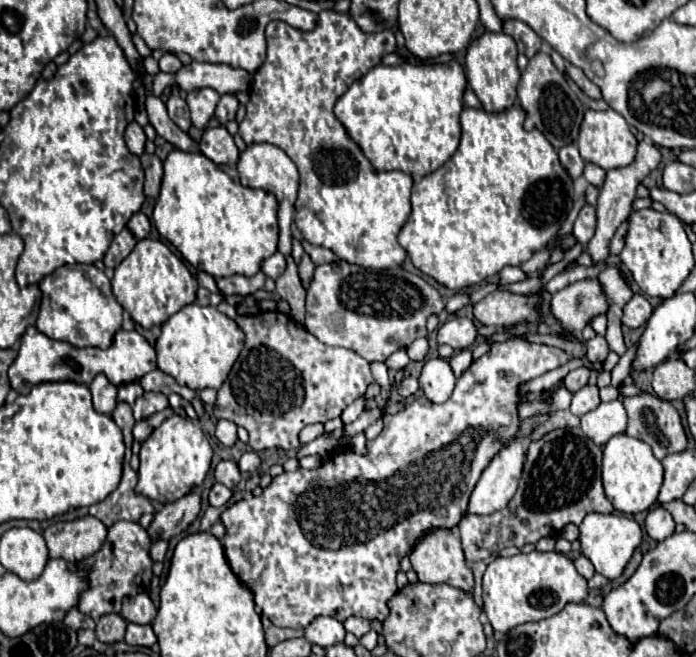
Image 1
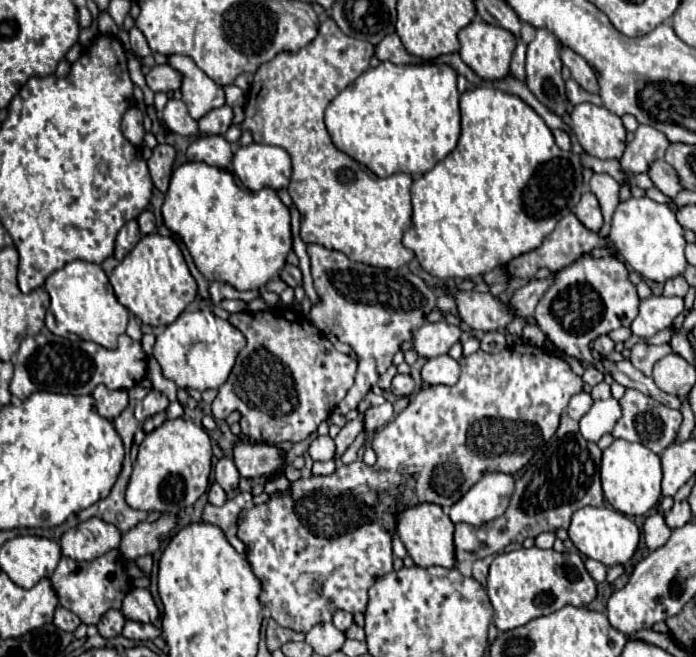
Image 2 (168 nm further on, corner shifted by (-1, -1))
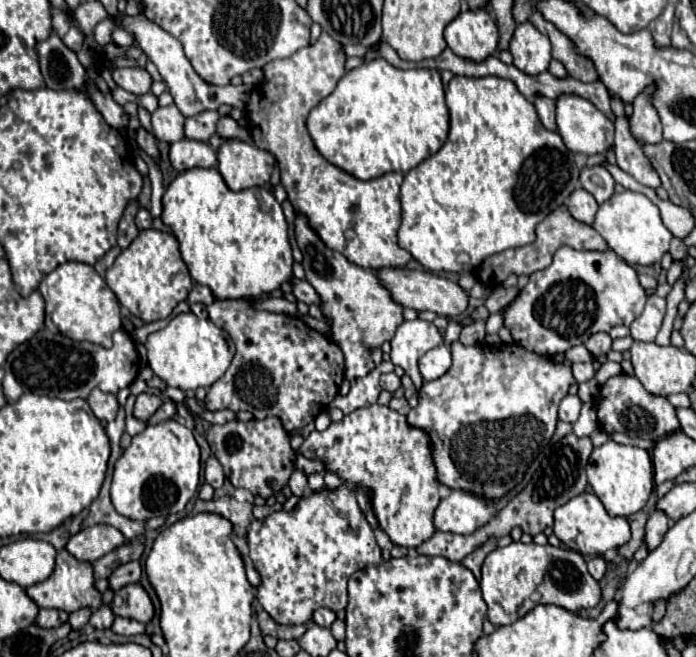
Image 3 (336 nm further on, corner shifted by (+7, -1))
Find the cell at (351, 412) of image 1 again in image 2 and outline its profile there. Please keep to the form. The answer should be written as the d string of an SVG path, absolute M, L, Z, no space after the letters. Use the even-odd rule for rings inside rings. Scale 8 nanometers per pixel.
M307 244L307 254L311 260L313 284L321 298L321 302L311 308L309 322L313 322L325 334L333 332L341 342L349 344L359 360L355 384L337 406L341 414L347 414L359 406L359 400L391 366L401 342L409 340L413 330L427 320L427 314L435 308L437 296L415 274L403 276L399 270L385 270L353 262L343 252L327 250L319 244Z

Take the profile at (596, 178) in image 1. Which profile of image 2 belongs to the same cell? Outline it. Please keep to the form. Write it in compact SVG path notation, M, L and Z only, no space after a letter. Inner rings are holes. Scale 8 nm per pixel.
M593 174L589 186L591 186L591 192L597 196L597 200L601 204L603 218L605 218L605 226L599 230L599 234L605 234L607 236L611 216L613 216L617 204L619 204L621 184L617 180L613 180L609 174Z

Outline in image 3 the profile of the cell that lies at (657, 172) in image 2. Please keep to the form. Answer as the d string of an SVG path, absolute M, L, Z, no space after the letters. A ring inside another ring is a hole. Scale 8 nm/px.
M611 98L611 110L615 116L615 156L617 166L631 174L639 184L649 188L659 188L661 178L653 170L651 162L643 154L643 148L637 144L637 140L629 132L629 122L623 110L623 102L619 98Z

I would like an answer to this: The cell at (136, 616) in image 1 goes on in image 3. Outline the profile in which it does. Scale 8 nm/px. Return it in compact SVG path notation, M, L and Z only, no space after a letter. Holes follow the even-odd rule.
M129 584L115 592L115 598L111 602L111 610L117 616L133 618L137 622L147 624L153 618L153 604L149 594L141 588L141 584Z

